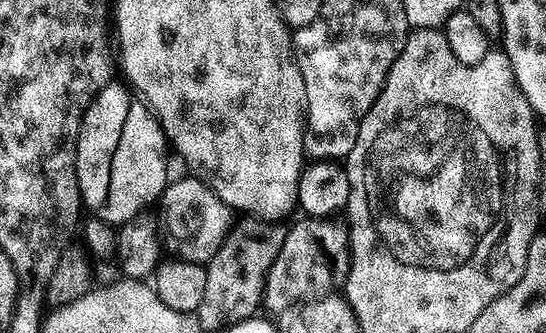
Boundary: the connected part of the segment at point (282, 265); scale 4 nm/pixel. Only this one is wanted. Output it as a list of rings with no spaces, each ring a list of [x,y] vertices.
[[[300,218],[301,221],[297,222],[293,227],[292,225],[286,230],[285,237],[283,241],[283,247],[280,248],[279,255],[276,256],[275,263],[271,265],[271,271],[268,272],[268,279],[265,280],[265,296],[263,298],[264,308],[267,310],[275,311],[274,313],[282,313],[289,308],[294,308],[297,304],[304,302],[305,300],[320,296],[324,294],[328,289],[326,289],[331,281],[328,277],[329,271],[333,265],[339,267],[348,266],[349,263],[349,231],[348,226],[344,223],[337,223],[334,218]]]

